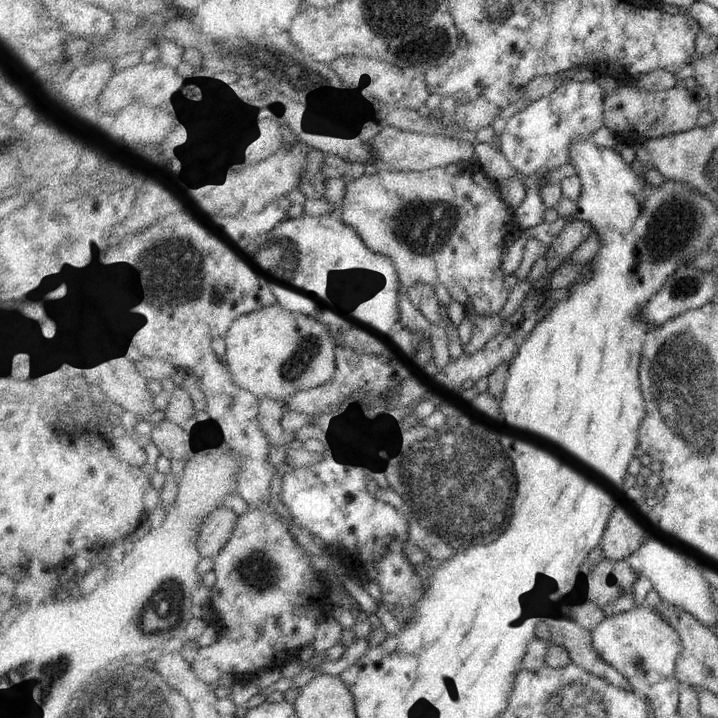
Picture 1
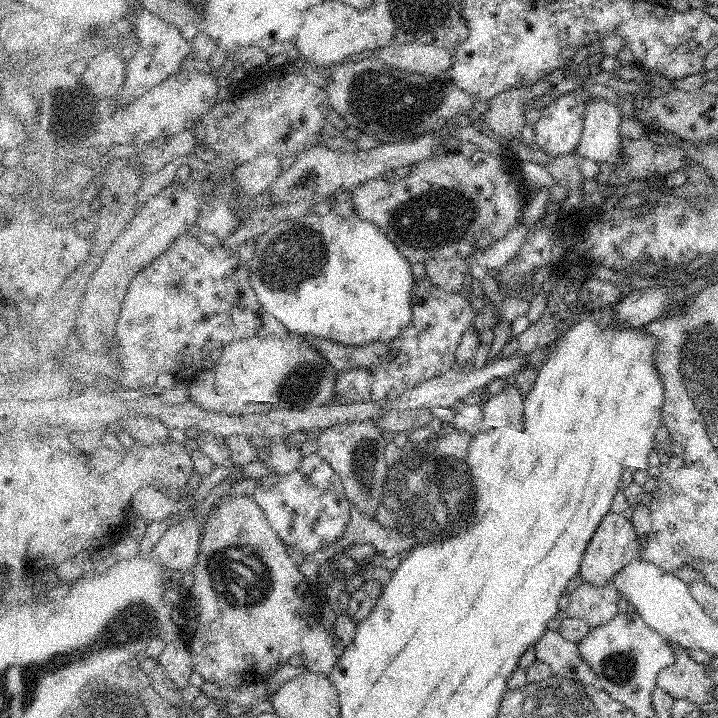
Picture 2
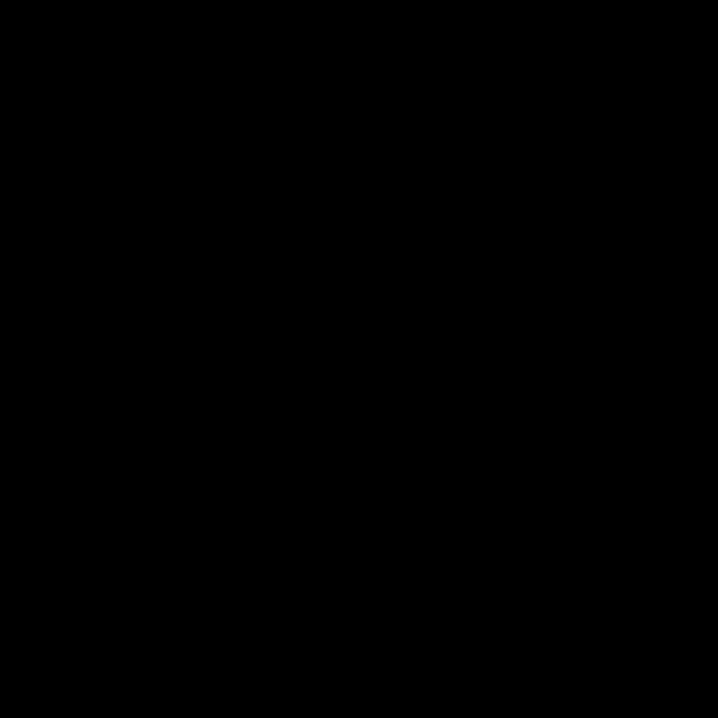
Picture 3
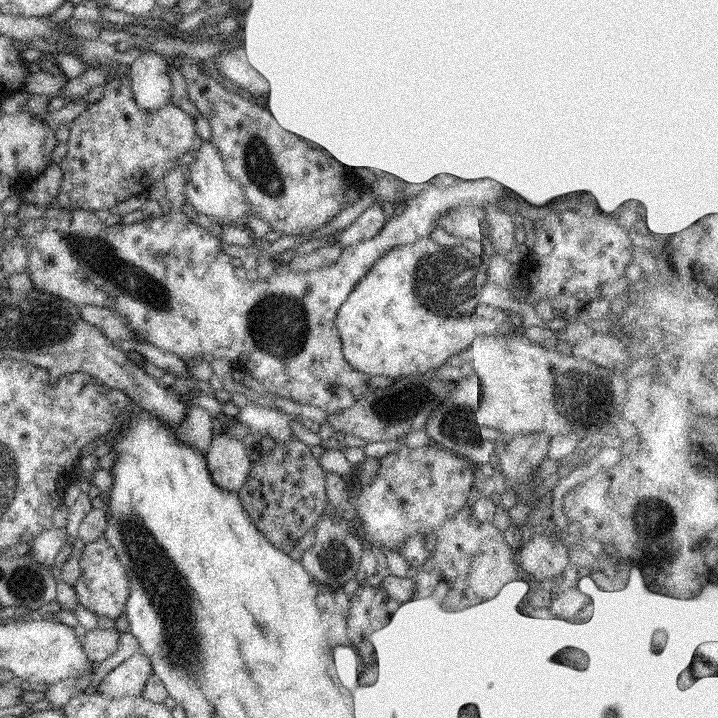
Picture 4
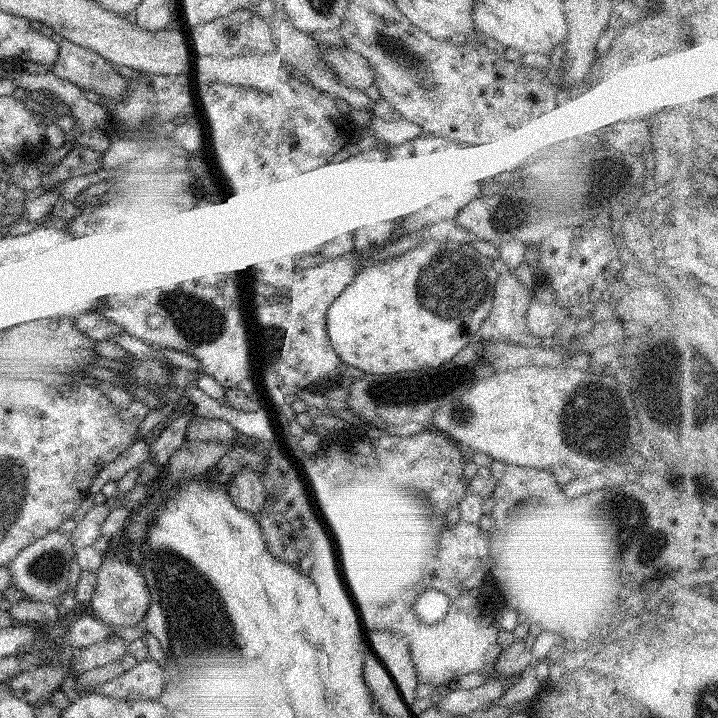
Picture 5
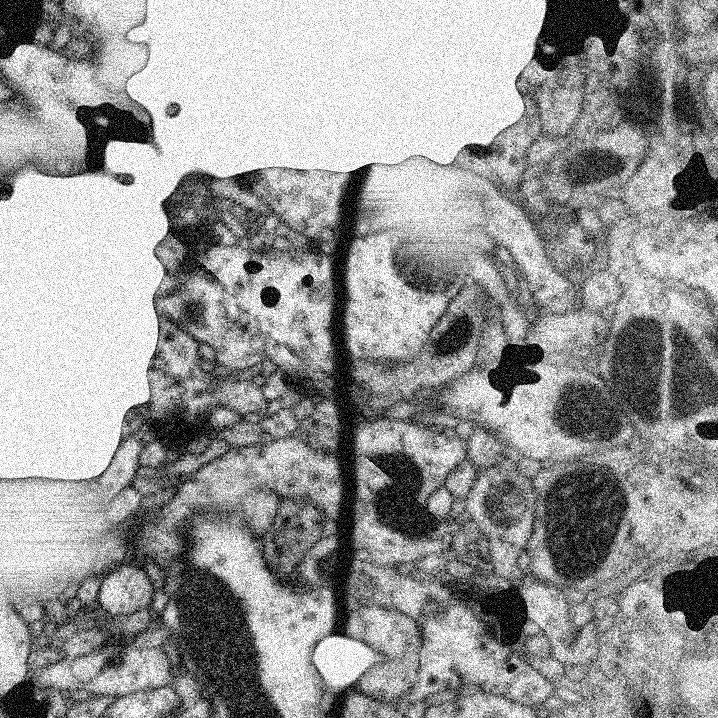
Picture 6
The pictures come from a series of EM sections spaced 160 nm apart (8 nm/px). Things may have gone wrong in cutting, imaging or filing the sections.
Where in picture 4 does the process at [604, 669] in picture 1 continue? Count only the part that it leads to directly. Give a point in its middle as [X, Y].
[129, 680]

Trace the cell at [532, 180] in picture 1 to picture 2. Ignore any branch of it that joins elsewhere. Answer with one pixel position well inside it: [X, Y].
[557, 131]

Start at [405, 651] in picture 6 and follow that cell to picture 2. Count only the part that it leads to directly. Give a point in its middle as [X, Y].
[309, 704]

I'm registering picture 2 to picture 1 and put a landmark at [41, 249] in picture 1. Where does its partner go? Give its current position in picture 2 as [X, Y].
[41, 270]

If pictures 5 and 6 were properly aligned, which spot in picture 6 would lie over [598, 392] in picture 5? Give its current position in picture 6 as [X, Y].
[574, 375]

